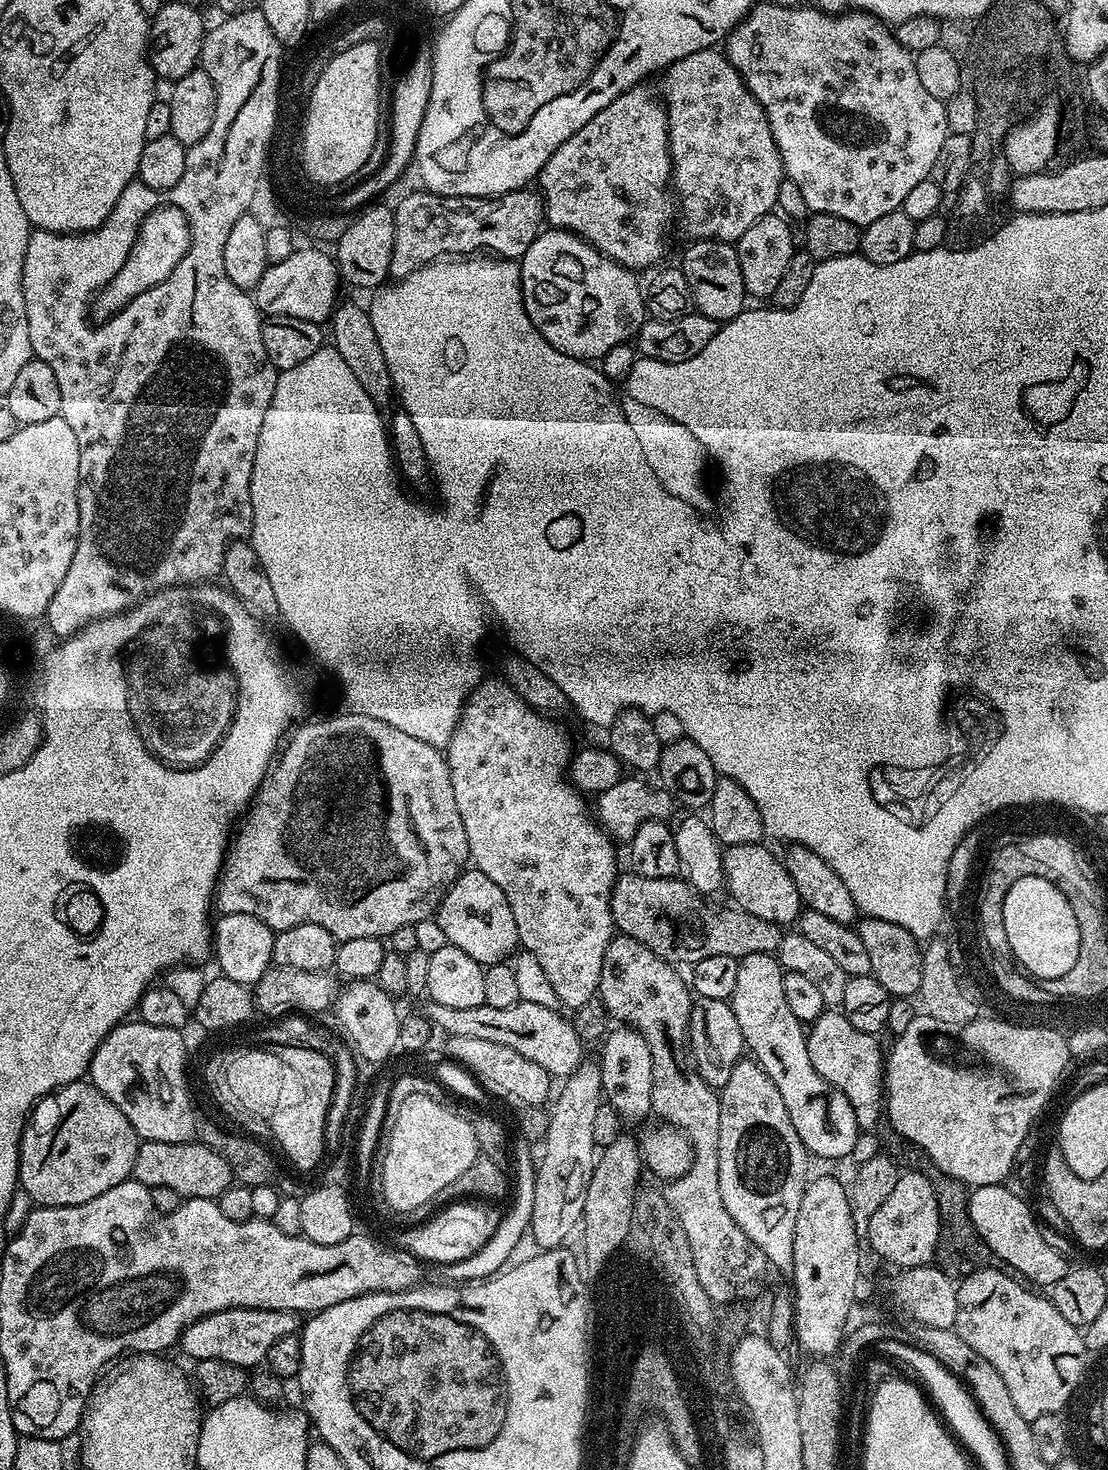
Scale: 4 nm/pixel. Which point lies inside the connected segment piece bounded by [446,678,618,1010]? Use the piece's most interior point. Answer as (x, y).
(530, 831)

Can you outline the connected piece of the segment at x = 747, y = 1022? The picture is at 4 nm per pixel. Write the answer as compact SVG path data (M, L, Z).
M750 954L739 957L739 961L738 979L730 1003L747 1051L778 1086L794 1129L807 1151L824 1160L851 1157L855 1140L862 1131L856 1111L842 1090L833 1088L814 1070L805 1025L794 1018L786 1004L786 990L782 990L785 971L779 959L772 954Z

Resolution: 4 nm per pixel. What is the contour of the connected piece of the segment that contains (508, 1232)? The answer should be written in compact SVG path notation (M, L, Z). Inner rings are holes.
M517 1139L517 1144L514 1144L514 1164L516 1160L516 1176L514 1172L514 1195L511 1197L512 1205L501 1215L498 1222L498 1228L494 1231L493 1237L490 1238L480 1250L474 1254L470 1254L468 1258L456 1263L449 1263L446 1270L448 1270L447 1279L452 1282L483 1282L499 1273L513 1259L512 1251L520 1244L520 1239L526 1236L532 1223L532 1211L534 1210L534 1182L536 1181L536 1164L534 1163L534 1156L532 1160L533 1145L527 1140Z

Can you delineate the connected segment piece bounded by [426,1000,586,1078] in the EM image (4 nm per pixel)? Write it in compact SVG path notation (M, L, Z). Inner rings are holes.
M519 1000L514 1006L497 1009L484 1003L482 1006L455 1007L429 1003L426 1016L445 1037L478 1038L485 1042L498 1042L515 1050L524 1058L538 1062L548 1072L549 1077L567 1078L572 1071L585 1063L585 1041L576 1033L575 1023L559 1016L547 1003L535 1004Z

